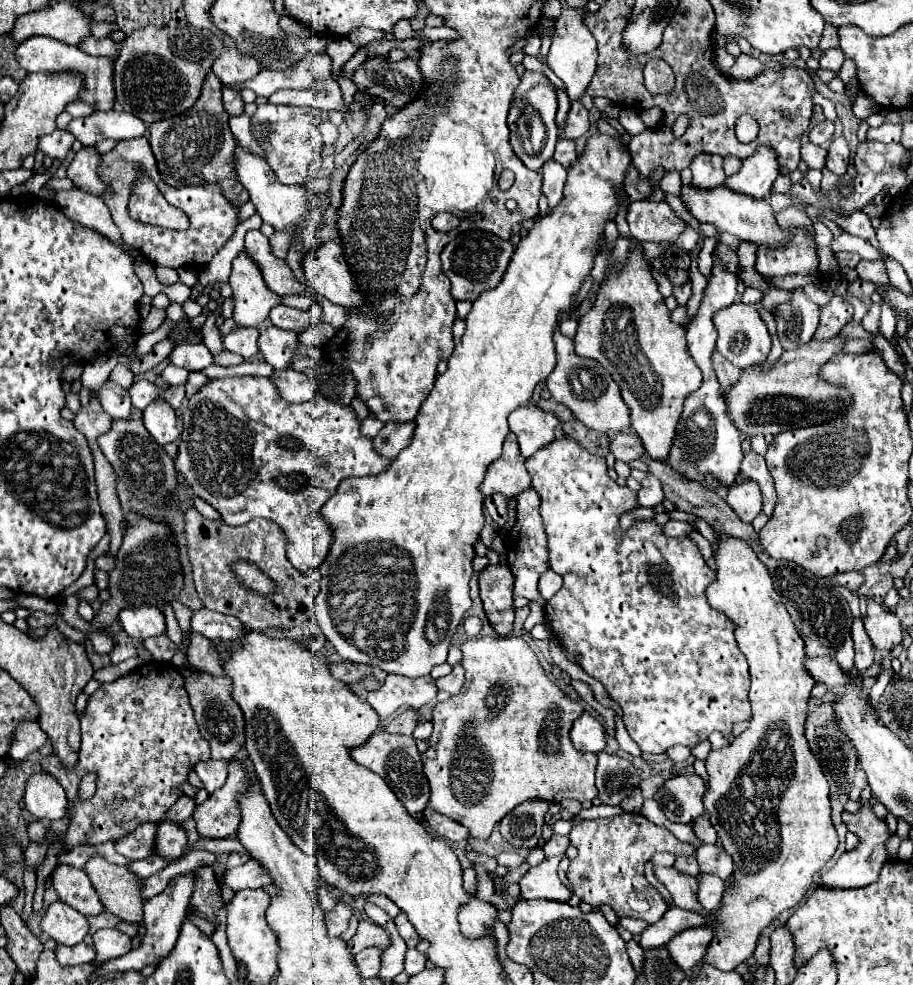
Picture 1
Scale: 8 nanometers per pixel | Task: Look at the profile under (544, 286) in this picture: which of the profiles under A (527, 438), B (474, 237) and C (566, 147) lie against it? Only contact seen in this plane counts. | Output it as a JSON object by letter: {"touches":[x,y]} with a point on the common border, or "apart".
{"A":{"touches":[512,412]},"B":{"touches":[501,277]},"C":{"touches":[572,160]}}

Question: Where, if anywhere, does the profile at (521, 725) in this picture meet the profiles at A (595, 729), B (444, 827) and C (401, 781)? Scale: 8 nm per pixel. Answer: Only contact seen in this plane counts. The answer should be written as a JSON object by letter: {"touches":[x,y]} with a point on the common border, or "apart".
{"A":{"touches":[572,742]},"B":{"touches":[451,818]},"C":{"touches":[426,779]}}

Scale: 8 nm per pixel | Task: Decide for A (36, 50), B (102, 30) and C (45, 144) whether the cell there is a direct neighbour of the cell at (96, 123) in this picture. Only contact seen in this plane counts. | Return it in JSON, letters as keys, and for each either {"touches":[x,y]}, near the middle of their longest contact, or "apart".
{"A":{"touches":[104,111]},"B":"apart","C":{"touches":[70,133]}}

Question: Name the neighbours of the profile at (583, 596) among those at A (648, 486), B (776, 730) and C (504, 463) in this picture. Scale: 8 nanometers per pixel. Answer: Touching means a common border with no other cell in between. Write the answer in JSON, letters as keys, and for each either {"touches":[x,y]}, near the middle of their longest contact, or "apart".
{"A":{"touches":[635,500]},"B":{"touches":[734,637]},"C":{"touches":[528,473]}}

